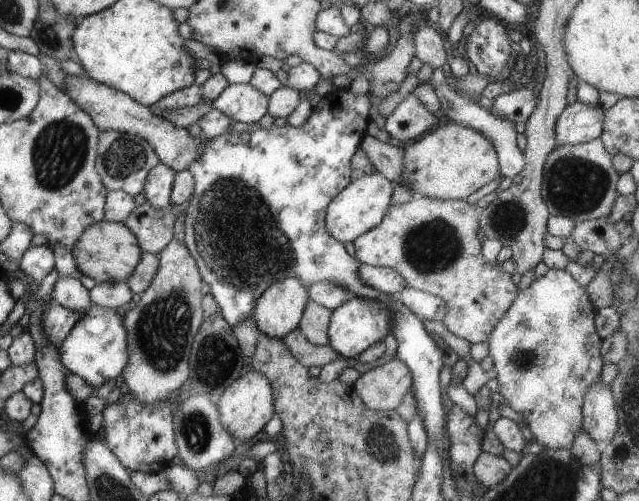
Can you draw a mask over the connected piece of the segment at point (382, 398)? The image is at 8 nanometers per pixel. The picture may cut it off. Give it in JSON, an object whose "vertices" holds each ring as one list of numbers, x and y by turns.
{"vertices":[[397,357,367,371,353,384,362,402,375,411,395,410,410,387,411,370]]}

